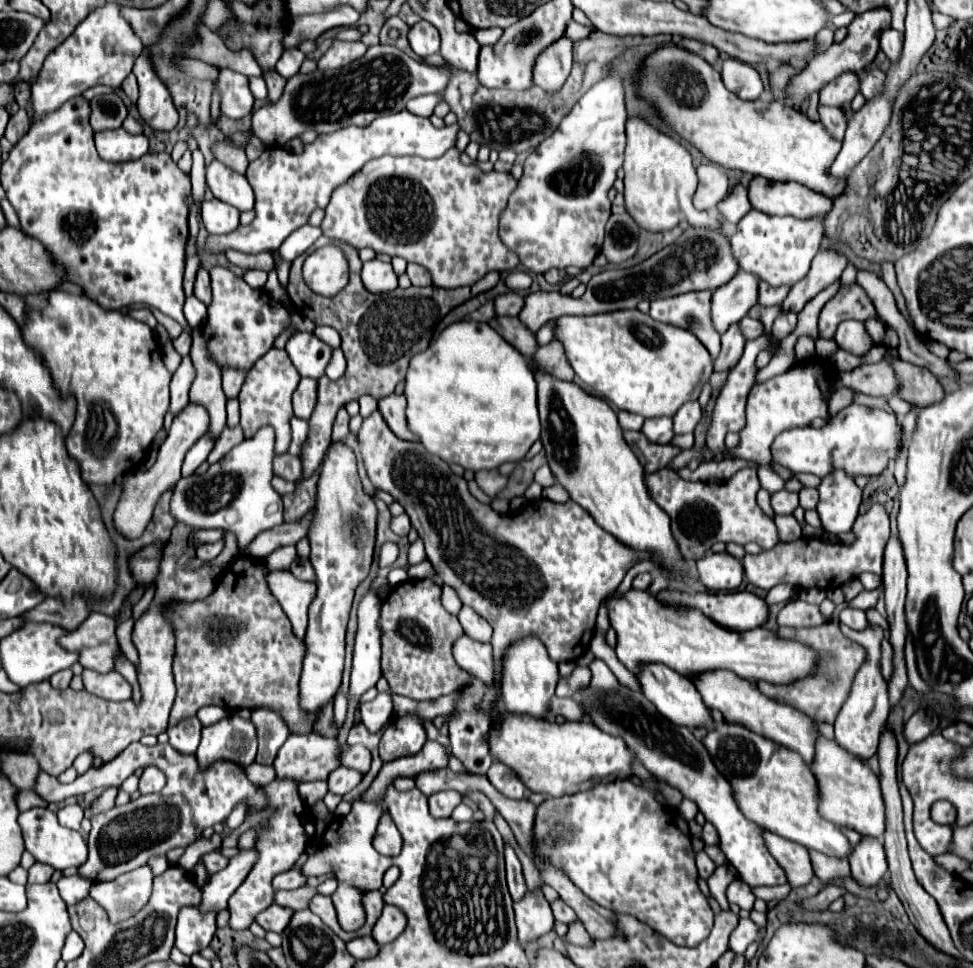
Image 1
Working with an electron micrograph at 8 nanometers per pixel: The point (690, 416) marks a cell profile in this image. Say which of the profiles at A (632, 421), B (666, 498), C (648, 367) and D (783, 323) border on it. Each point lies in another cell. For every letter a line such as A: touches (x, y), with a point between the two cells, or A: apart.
A: apart
B: apart
C: touches (682, 404)
D: apart

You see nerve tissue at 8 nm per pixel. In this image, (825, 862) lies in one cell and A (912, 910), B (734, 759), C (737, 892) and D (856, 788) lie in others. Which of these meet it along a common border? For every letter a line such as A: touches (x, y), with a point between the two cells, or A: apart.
A: apart
B: touches (828, 855)
C: apart
D: apart

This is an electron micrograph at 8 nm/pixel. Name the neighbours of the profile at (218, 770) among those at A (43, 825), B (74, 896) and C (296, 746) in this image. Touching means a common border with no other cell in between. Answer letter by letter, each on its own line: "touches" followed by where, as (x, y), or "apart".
A: touches (87, 854)
B: touches (84, 878)
C: apart

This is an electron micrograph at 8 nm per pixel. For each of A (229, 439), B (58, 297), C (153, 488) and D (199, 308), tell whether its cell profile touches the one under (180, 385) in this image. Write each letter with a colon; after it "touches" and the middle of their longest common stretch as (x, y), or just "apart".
A: apart
B: touches (169, 391)
C: touches (182, 410)
D: apart

